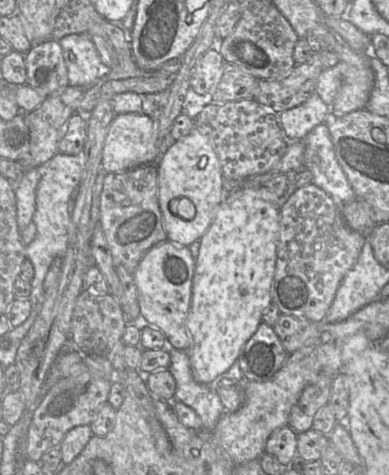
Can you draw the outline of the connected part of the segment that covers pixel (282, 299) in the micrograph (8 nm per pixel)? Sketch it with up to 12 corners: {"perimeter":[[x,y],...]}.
{"perimeter":[[315,184],[279,208],[271,297],[322,323],[365,236]]}

